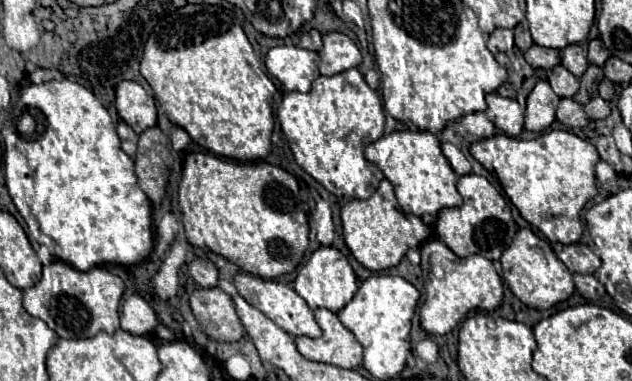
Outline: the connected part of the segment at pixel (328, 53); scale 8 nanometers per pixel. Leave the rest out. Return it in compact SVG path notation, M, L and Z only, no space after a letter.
M328 32L322 36L324 48L320 52L320 74L332 76L356 68L362 62L358 46L342 32Z

